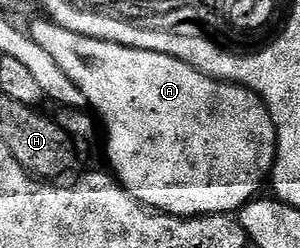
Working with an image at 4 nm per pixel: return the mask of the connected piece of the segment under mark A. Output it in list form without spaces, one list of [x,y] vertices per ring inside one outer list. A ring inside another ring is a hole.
[[[47,17],[34,20],[32,27],[30,26],[30,34],[34,41],[38,41],[38,45],[42,45],[42,49],[46,49],[46,53],[50,53],[50,57],[54,57],[62,65],[62,71],[82,89],[82,93],[88,99],[88,107],[98,116],[99,122],[101,124],[104,122],[104,127],[108,130],[108,159],[113,167],[111,170],[118,176],[121,185],[139,203],[153,207],[156,211],[165,211],[168,215],[180,215],[183,219],[192,219],[196,215],[232,215],[261,194],[260,186],[263,183],[265,186],[272,164],[276,162],[276,126],[264,102],[249,87],[241,87],[239,83],[224,83],[221,79],[212,79],[211,76],[202,73],[186,61],[180,61],[166,53],[134,49],[126,45],[86,37],[70,29],[62,29]]]

